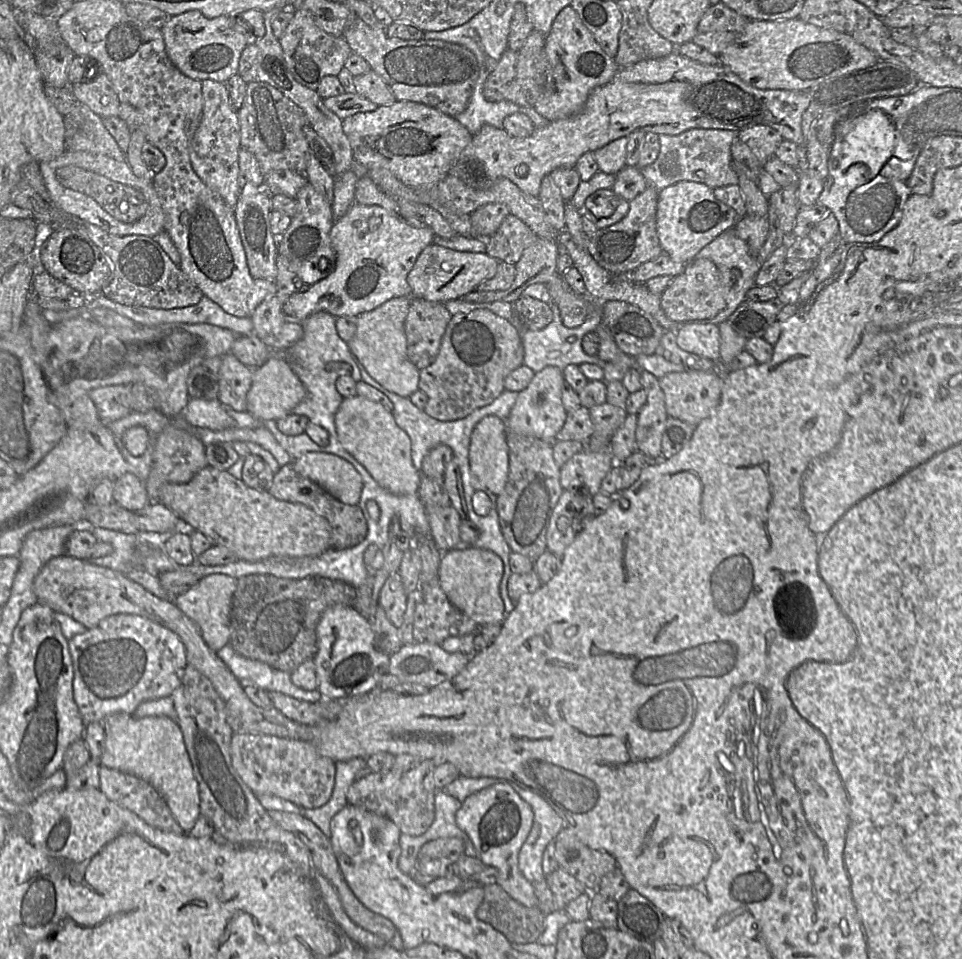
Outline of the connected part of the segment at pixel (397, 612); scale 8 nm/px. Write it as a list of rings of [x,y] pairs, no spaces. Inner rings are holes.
[[[398,571],[386,579],[379,595],[379,605],[384,609],[391,623],[399,628],[403,623],[406,610],[407,594]]]

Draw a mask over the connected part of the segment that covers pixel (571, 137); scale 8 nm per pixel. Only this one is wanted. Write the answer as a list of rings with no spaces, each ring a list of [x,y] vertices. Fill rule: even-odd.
[[[674,52],[662,58],[642,60],[620,67],[611,81],[591,91],[578,113],[567,118],[548,121],[537,127],[530,136],[516,137],[504,128],[482,126],[479,132],[473,135],[472,141],[448,174],[474,187],[481,187],[499,178],[507,178],[522,191],[537,197],[543,178],[550,172],[560,167],[574,167],[586,152],[597,150],[635,131],[675,135],[692,128],[738,131],[750,125],[765,124],[779,132],[784,140],[803,145],[802,117],[810,101],[809,91],[759,89],[746,83],[721,64],[703,64]]]

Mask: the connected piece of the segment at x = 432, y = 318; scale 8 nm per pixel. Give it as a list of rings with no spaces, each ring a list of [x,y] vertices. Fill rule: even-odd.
[[[414,298],[405,319],[407,355],[420,370],[437,358],[446,327],[452,317],[444,304]]]

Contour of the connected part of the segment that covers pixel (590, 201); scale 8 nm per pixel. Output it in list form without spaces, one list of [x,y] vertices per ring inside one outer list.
[[[599,189],[587,197],[584,208],[578,211],[597,227],[604,228],[625,217],[629,207],[629,201],[618,196],[612,189]]]

